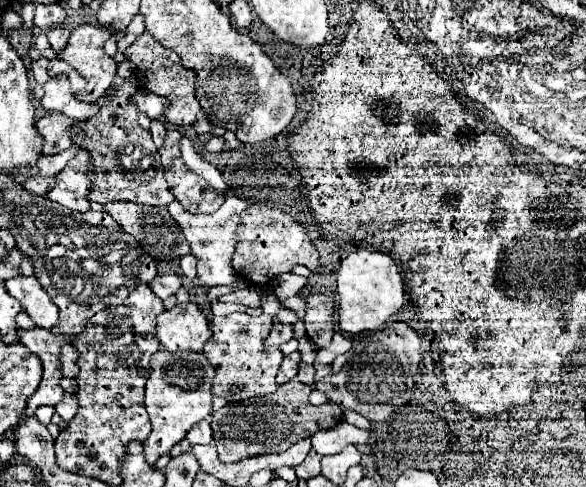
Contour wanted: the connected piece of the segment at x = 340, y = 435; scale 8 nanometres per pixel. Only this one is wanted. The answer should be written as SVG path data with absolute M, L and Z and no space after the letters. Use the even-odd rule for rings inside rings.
M339 422L337 426L333 426L331 430L321 430L317 434L311 436L313 448L321 454L321 456L329 456L329 454L337 454L339 450L343 450L347 444L355 444L355 446L363 446L369 440L369 432L361 430L357 426L351 426L347 422Z

